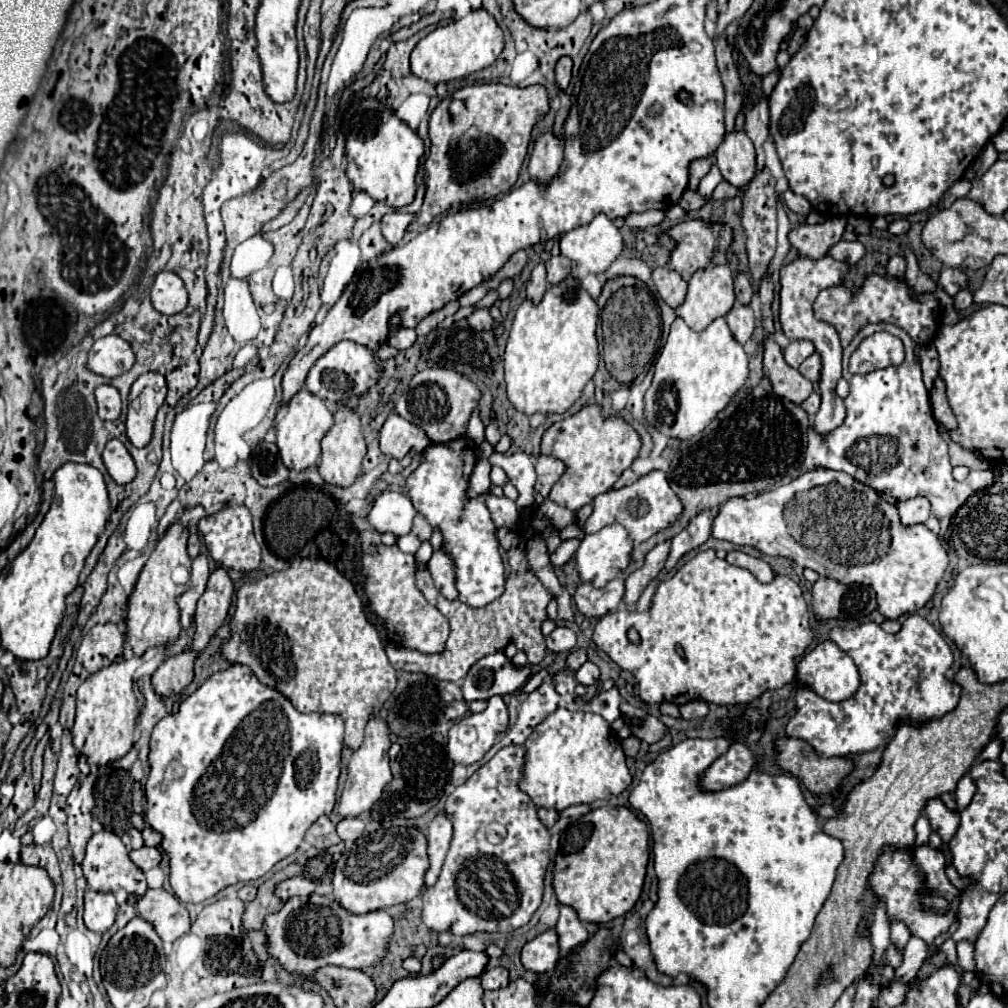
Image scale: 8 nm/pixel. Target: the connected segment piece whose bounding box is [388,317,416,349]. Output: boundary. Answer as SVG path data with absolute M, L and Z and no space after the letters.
M394 317L394 331L390 331L390 339L388 343L398 347L398 349L410 349L416 341L416 333L414 329L406 329L398 323L398 317Z

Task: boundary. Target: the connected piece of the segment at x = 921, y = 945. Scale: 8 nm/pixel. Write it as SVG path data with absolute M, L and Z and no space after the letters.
M910 937L906 951L904 951L904 961L902 967L898 967L896 971L896 979L902 983L908 983L910 979L914 979L922 967L922 963L928 957L928 945L920 939L920 937Z

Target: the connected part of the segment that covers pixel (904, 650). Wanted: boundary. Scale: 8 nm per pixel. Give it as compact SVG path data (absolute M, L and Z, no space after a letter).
M910 615L896 635L886 633L878 623L870 621L854 629L834 627L828 633L828 641L836 643L844 653L852 657L860 671L860 687L850 699L840 703L826 701L824 697L816 695L812 687L800 687L796 691L796 715L786 725L788 737L808 741L820 757L846 757L886 747L902 723L922 727L924 723L950 713L958 705L962 687L950 681L946 675L952 665L952 649L944 641L944 637L934 629L934 625L920 615Z

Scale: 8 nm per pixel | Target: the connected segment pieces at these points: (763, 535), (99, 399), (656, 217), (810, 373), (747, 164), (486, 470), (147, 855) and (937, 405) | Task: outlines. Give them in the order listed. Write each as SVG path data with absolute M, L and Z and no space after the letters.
M828 469L806 471L782 487L758 493L750 499L728 499L714 519L712 537L730 541L738 547L754 547L766 555L790 557L800 567L814 569L820 577L832 577L840 583L870 585L878 597L878 611L886 619L900 619L906 613L922 609L948 567L948 555L934 531L924 525L902 525L896 507L882 499L874 489L848 473Z
M100 385L96 389L96 403L98 403L98 417L100 419L108 419L114 421L120 415L120 395L118 389L114 389L112 385Z
M642 211L642 213L630 213L626 217L626 225L632 229L648 229L660 225L664 219L666 219L666 211Z
M818 353L810 355L810 357L798 367L798 371L800 371L806 379L810 379L812 383L818 381L818 375L820 375L820 355L818 355Z
M730 131L716 151L716 167L722 177L738 189L744 189L746 183L754 177L756 153L754 145L744 131Z
M478 459L476 467L470 475L468 487L466 487L466 497L468 499L480 497L480 495L488 493L488 489L490 489L490 463L488 463L488 459Z
M140 847L136 851L130 851L130 859L132 863L140 869L140 871L148 871L152 867L156 867L162 861L162 853L154 847Z
M940 377L934 379L934 387L930 391L930 403L932 403L932 411L934 411L936 421L940 421L946 429L954 429L956 427L954 413L950 411L950 405L946 401L946 389L944 389L944 383Z

